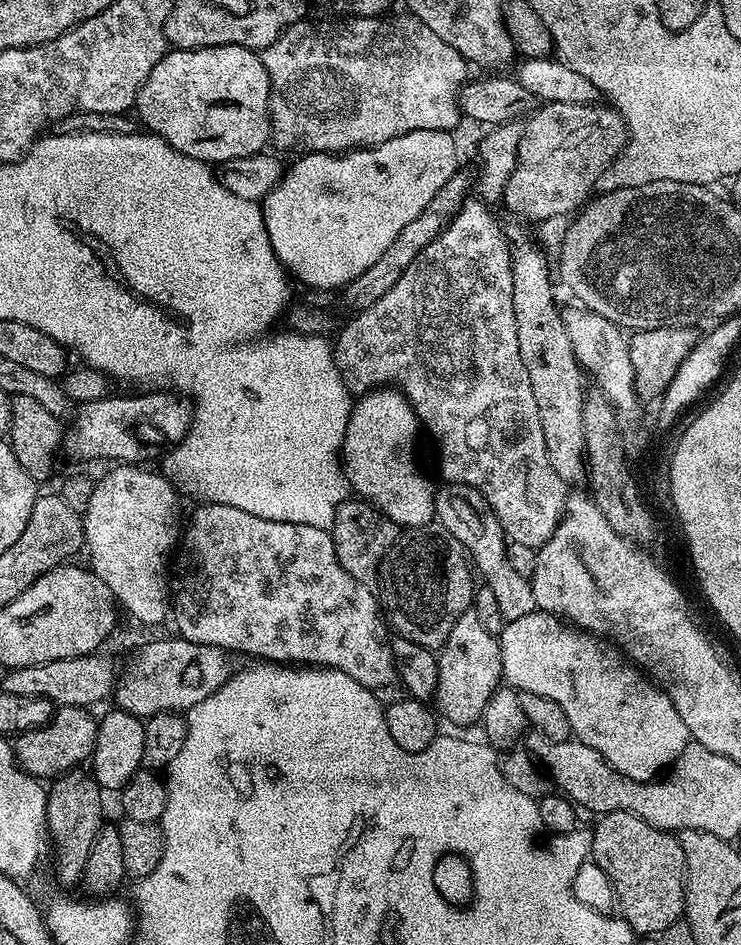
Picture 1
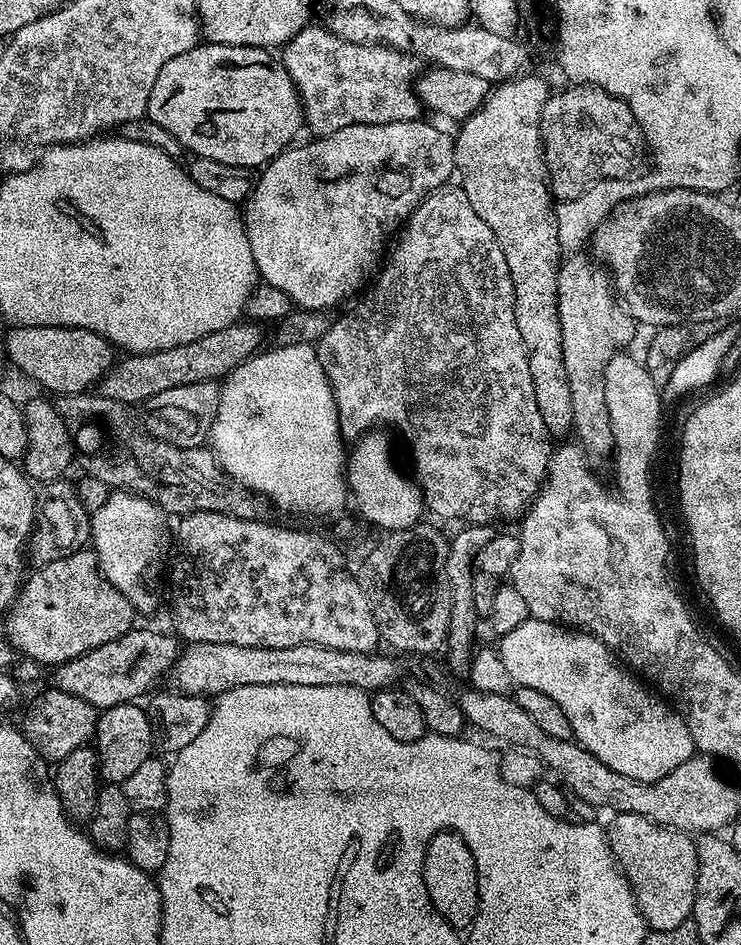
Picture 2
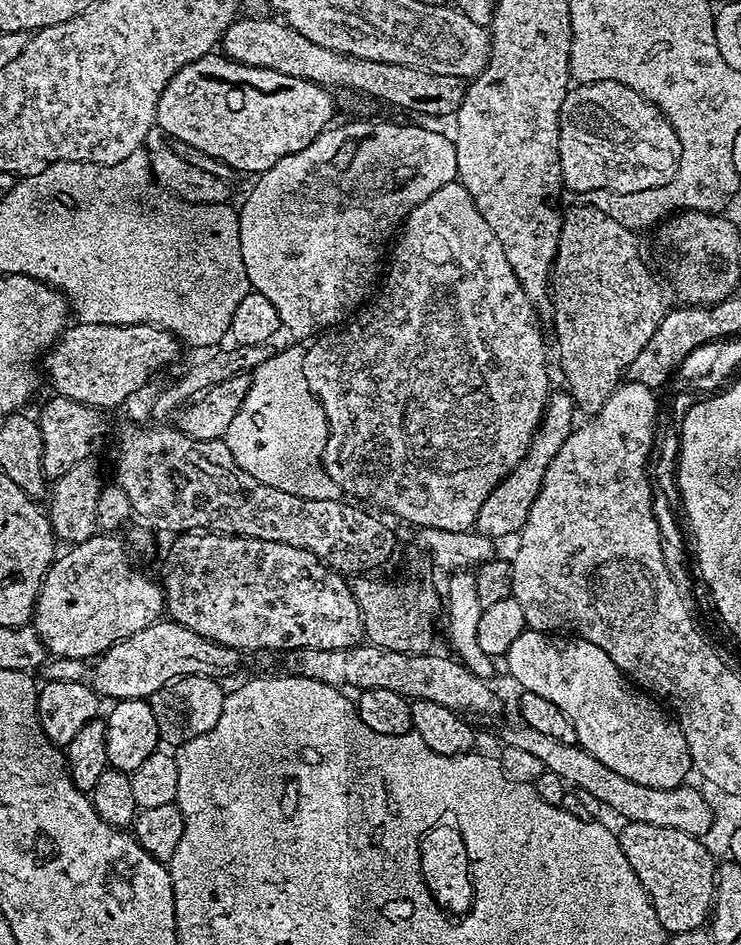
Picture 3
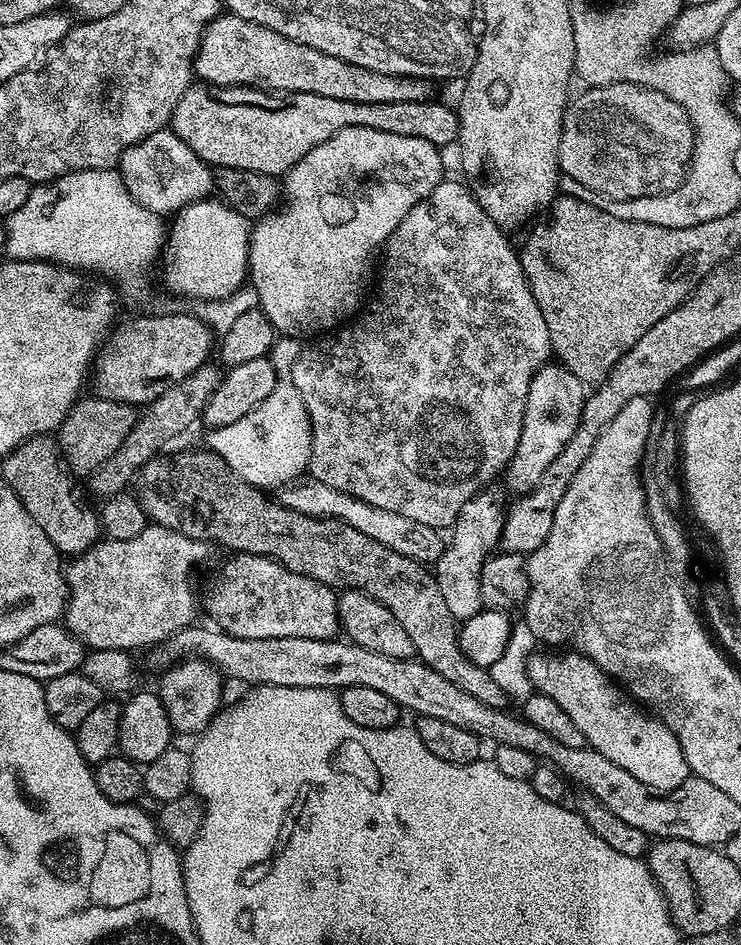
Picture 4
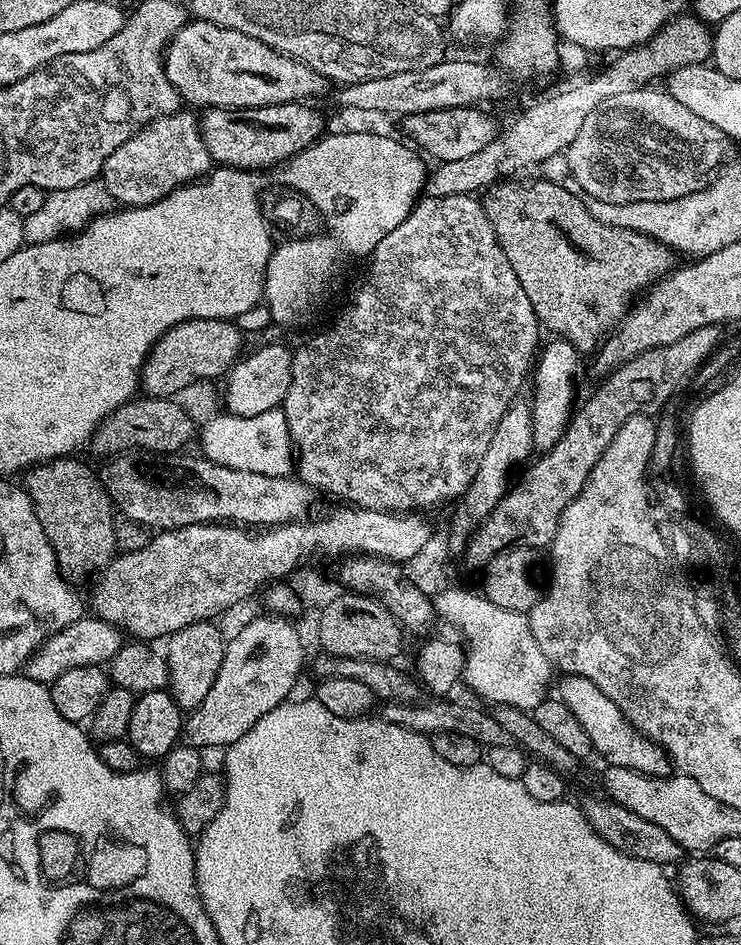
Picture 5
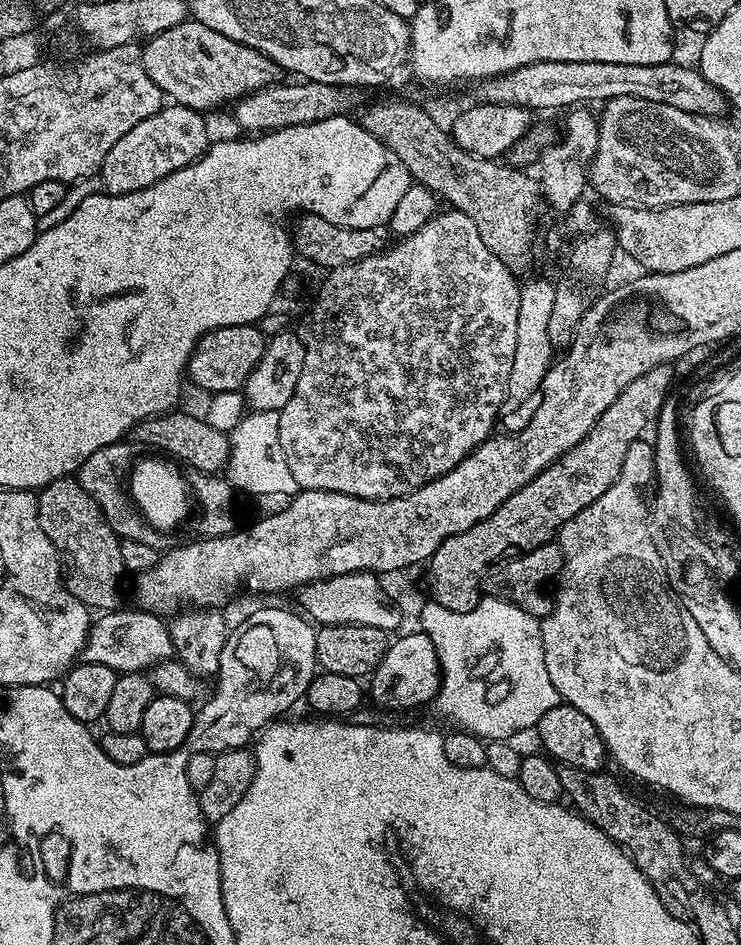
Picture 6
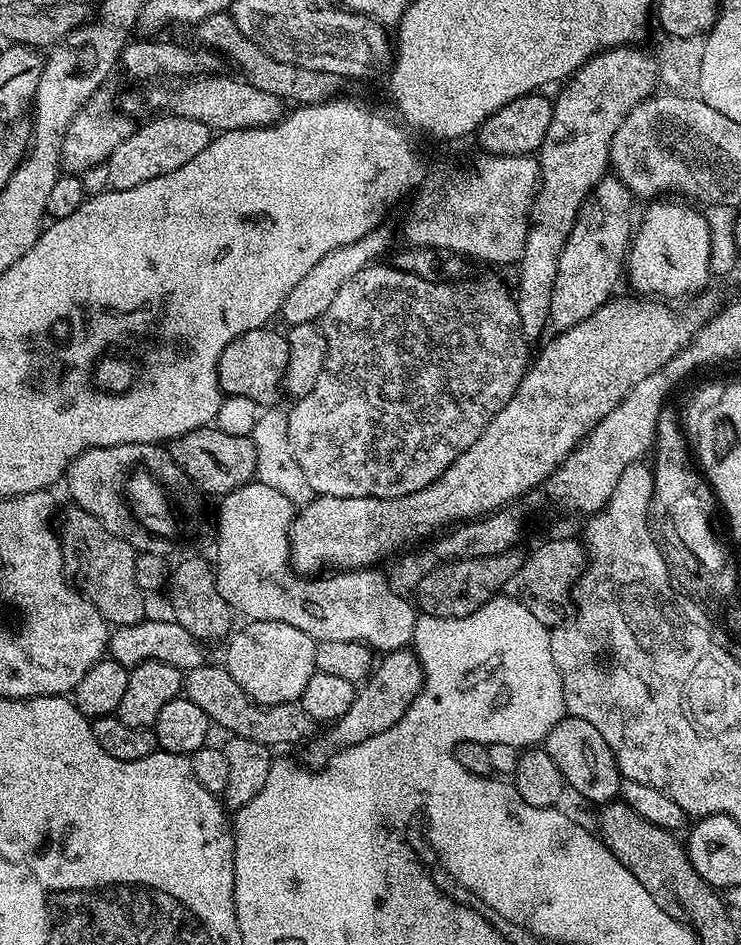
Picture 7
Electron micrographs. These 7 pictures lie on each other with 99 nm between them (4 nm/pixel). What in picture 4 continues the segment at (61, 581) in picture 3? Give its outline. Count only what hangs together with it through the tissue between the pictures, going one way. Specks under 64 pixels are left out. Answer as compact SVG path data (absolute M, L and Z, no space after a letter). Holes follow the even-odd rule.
M149 523L148 527L142 530L142 534L138 534L134 538L126 538L125 540L101 539L94 547L84 551L81 556L67 561L64 581L68 584L68 604L64 608L64 615L62 617L64 627L69 632L74 633L89 649L101 648L102 650L127 652L129 650L135 650L134 648L144 648L147 644L152 644L151 646L161 645L178 630L193 627L195 620L192 619L196 616L196 608L198 612L198 596L196 600L196 567L199 564L207 562L208 548L210 548L210 544L207 540L195 540L178 530L170 530L166 526L153 523Z

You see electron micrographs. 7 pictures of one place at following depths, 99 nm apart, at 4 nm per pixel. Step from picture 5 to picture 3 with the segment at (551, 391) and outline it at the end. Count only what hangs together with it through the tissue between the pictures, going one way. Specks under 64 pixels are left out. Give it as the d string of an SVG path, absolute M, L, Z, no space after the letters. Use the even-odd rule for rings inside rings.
M553 391L549 395L548 402L544 405L544 417L532 436L530 450L526 450L526 458L522 458L522 462L518 462L512 473L502 482L498 482L494 490L490 490L486 502L482 502L482 510L478 510L475 531L493 538L515 537L519 533L526 518L530 518L530 506L534 506L534 498L538 498L538 490L542 490L542 482L546 478L550 462L554 462L554 454L562 450L562 442L566 442L566 438L572 433L572 419L575 416L578 416L578 409L567 391Z

